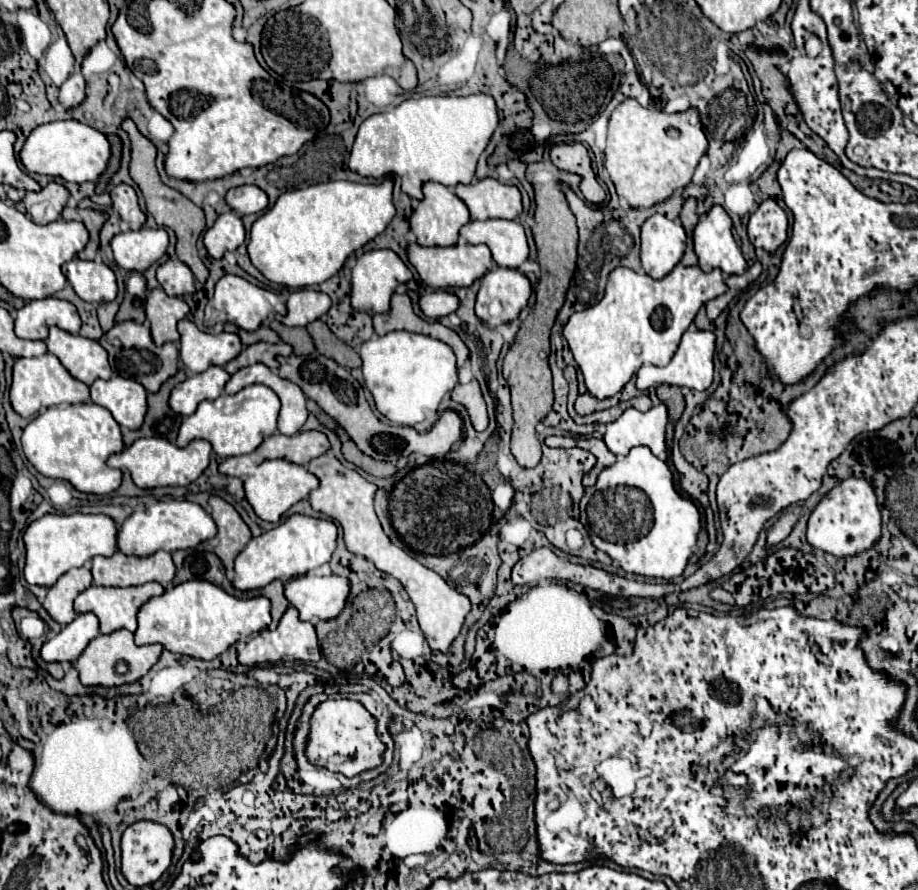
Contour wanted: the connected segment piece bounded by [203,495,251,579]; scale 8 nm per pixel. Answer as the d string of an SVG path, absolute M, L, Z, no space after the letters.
M217 495L209 497L209 507L211 507L211 517L217 523L217 535L203 543L205 551L217 553L217 557L225 565L225 573L229 579L233 579L233 559L237 553L247 545L251 539L251 531L241 519L241 515L235 511L235 507L227 501L223 501Z

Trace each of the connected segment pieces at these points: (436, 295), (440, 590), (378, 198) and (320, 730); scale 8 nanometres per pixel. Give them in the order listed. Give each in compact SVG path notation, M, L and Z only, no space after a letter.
M433 291L429 295L423 295L419 299L419 305L427 317L441 319L441 317L447 317L449 313L455 313L459 309L461 301L457 295L453 295L449 291Z
M331 451L313 459L307 465L307 469L313 475L317 475L321 481L321 485L315 491L311 491L311 495L309 495L311 507L341 523L341 527L345 529L345 545L351 553L363 555L377 569L381 569L401 581L401 585L405 587L409 599L413 601L413 605L417 609L417 619L419 619L421 631L427 635L429 647L433 651L449 653L451 643L459 635L465 615L471 609L469 599L463 593L459 593L457 589L449 587L439 573L421 565L419 561L409 557L403 549L399 549L397 545L391 543L391 539L383 533L383 527L381 527L381 523L375 515L375 509L373 509L373 495L377 491L377 485L363 479L357 471L343 467Z
M327 181L283 193L251 227L247 245L251 263L273 283L287 287L319 285L341 271L347 257L385 231L395 215L391 181L361 185Z
M327 699L311 715L305 755L309 763L325 767L345 777L355 777L383 763L385 743L377 735L377 719L353 699Z

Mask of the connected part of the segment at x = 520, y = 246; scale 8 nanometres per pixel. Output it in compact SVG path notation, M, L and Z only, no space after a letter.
M471 219L461 227L461 239L479 245L485 243L497 265L519 267L529 257L529 245L523 227L517 221L507 219Z

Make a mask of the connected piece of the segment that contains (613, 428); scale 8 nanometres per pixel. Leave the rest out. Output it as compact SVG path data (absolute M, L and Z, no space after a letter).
M659 403L649 411L627 409L619 419L607 423L607 433L603 441L609 451L615 455L627 455L631 447L645 445L653 455L665 457L665 425L667 425L667 407Z

